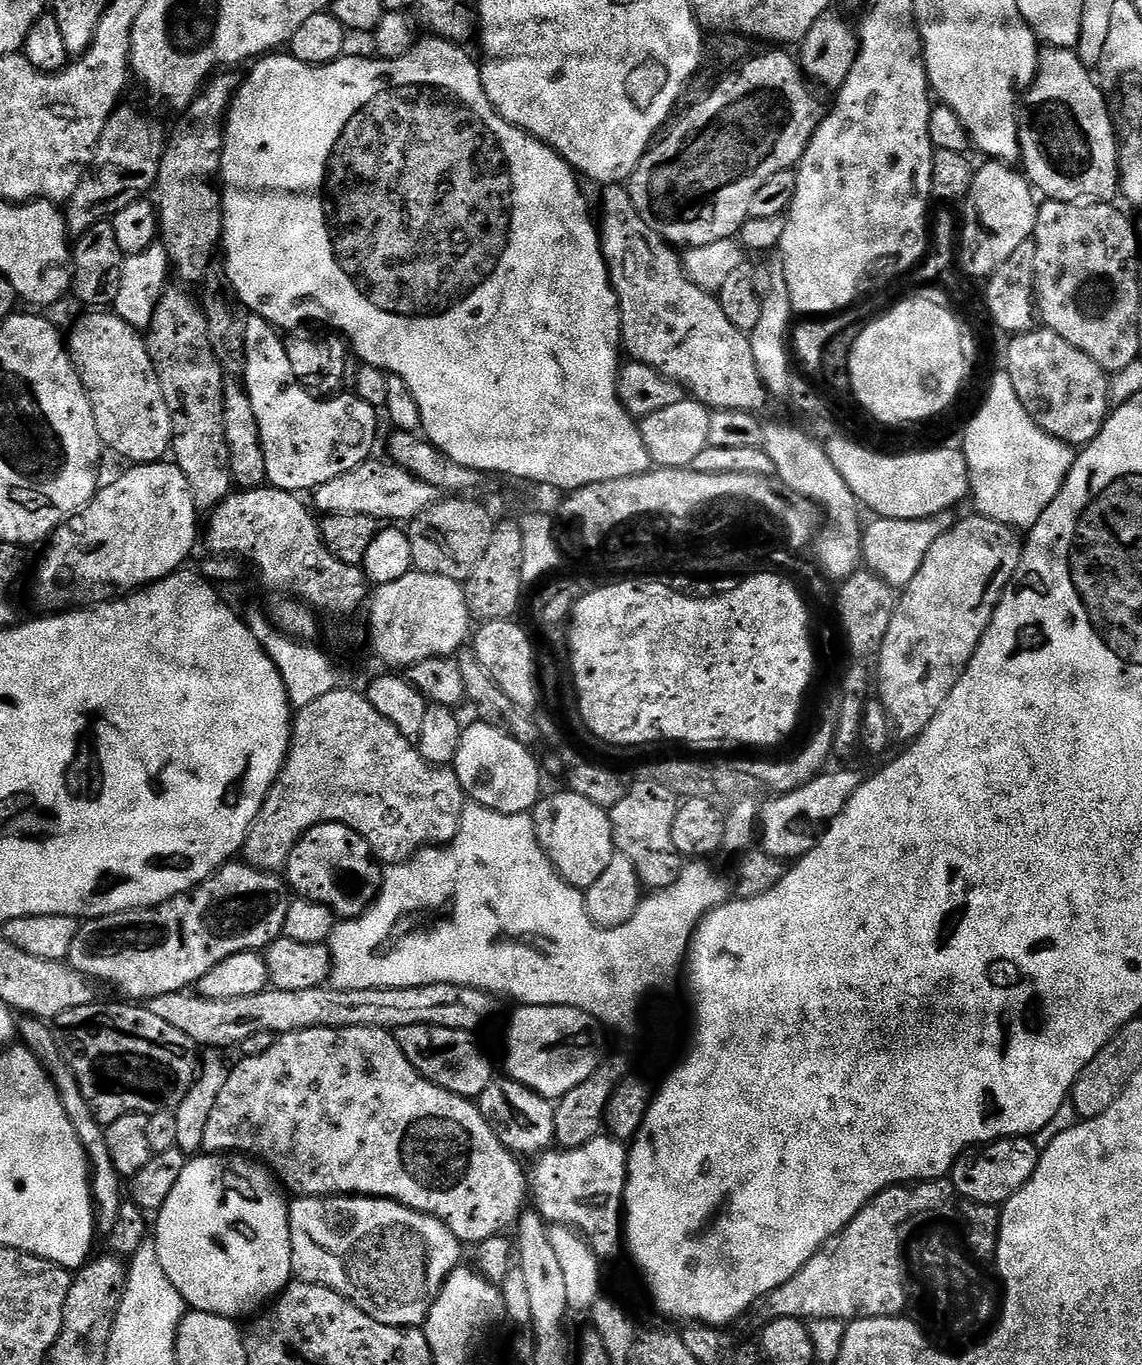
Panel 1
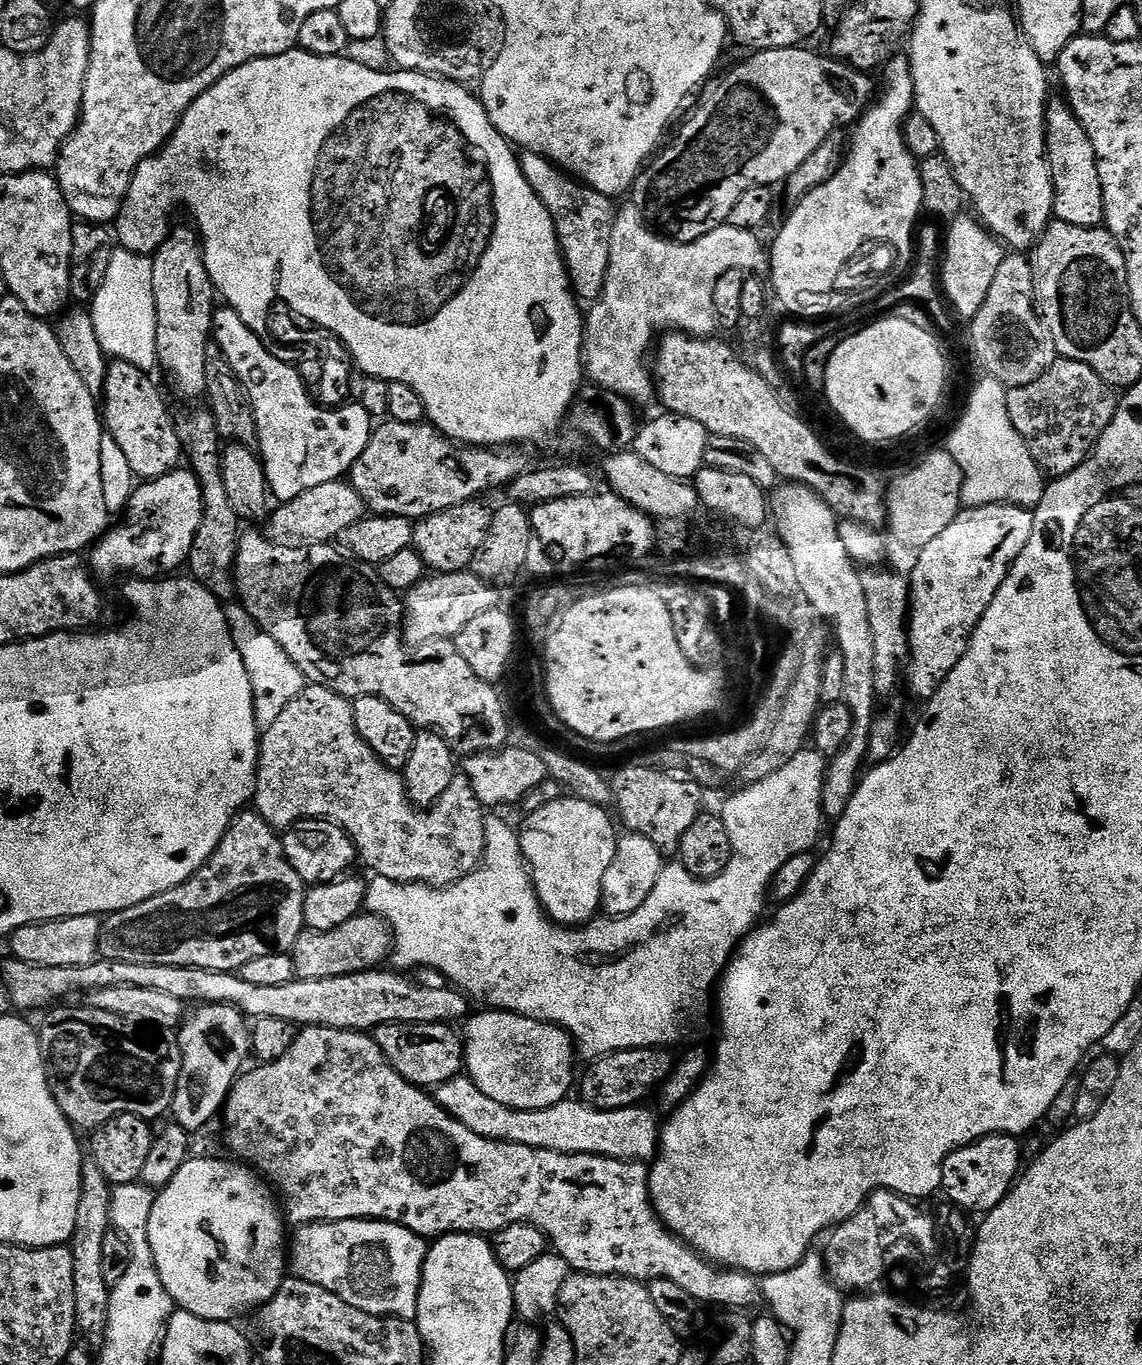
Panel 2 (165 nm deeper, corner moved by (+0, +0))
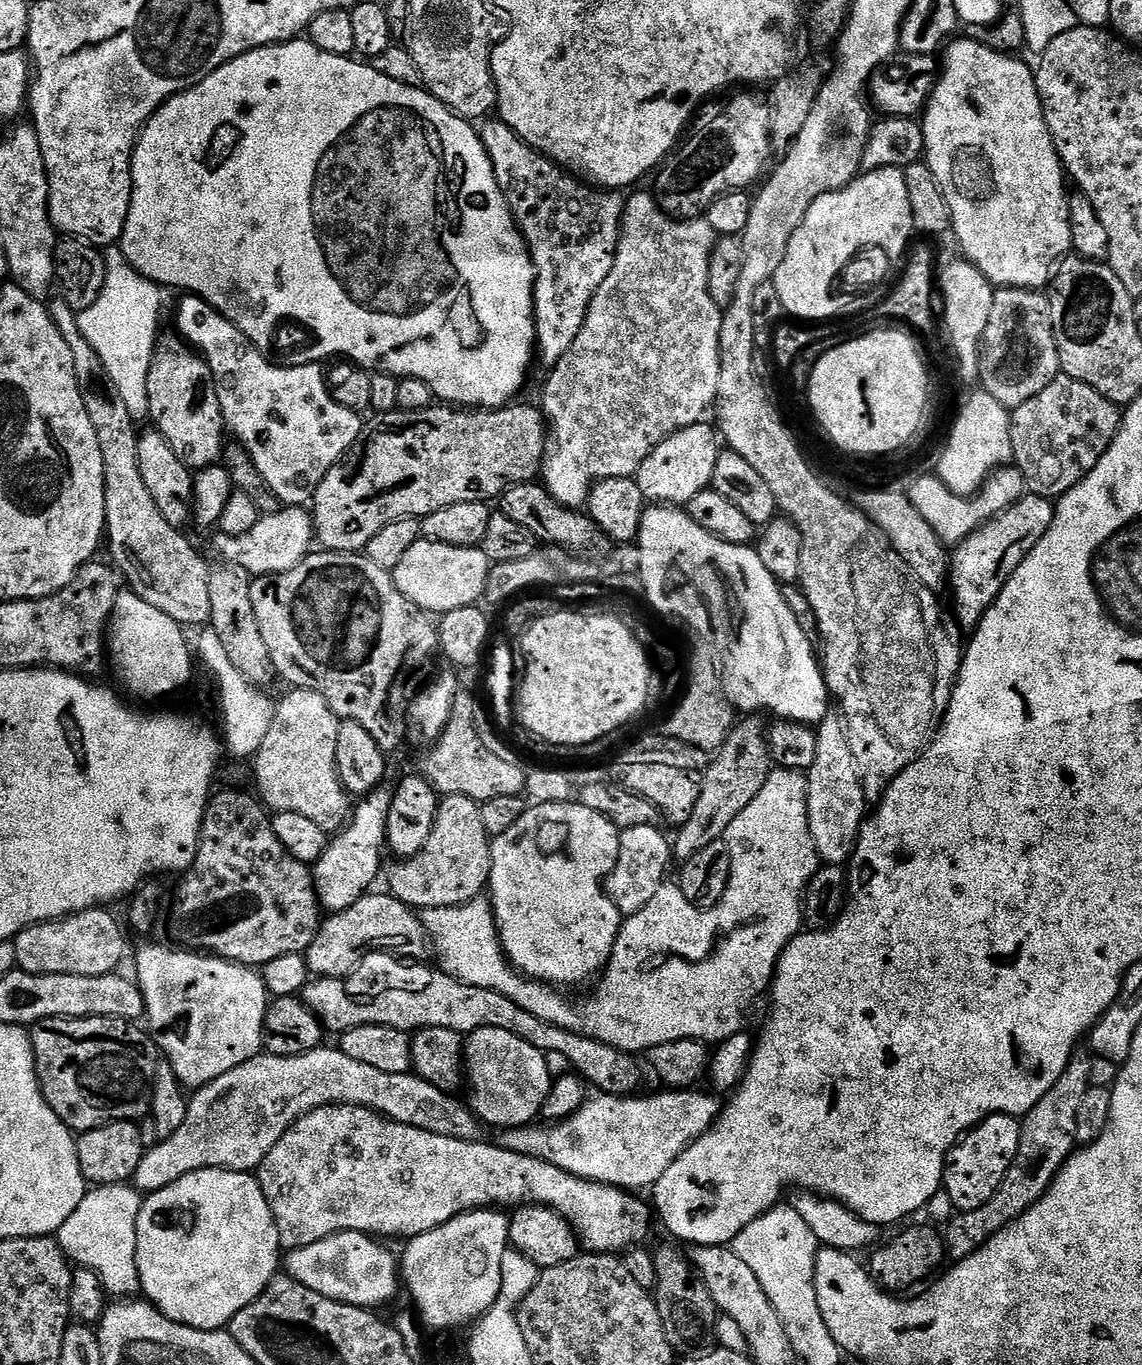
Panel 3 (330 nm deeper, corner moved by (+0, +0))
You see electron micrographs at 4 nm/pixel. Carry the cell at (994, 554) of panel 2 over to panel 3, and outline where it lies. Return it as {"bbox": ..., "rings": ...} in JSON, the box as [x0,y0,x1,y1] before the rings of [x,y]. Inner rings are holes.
{"bbox":[950,494,1056,630],"rings":[[[1025,494],[1001,516],[987,520],[955,545],[950,552],[950,593],[956,603],[956,620],[967,630],[975,629],[988,613],[988,608],[998,598],[1006,582],[1028,557],[1028,552],[1044,537],[1056,516],[1053,501],[1046,496]]]}

